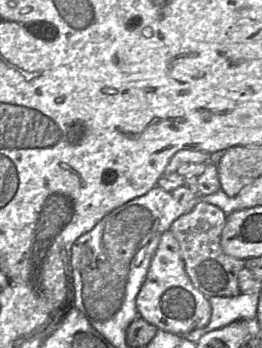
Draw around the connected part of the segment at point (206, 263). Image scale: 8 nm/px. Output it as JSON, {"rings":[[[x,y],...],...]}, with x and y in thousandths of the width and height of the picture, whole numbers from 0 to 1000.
{"rings":[[[756,580],[744,595],[679,624],[649,661],[676,687],[706,773],[740,822],[794,856],[901,851],[920,842],[908,813],[912,782],[935,767],[939,744],[866,733],[844,710],[844,672],[866,615],[832,592]]]}

